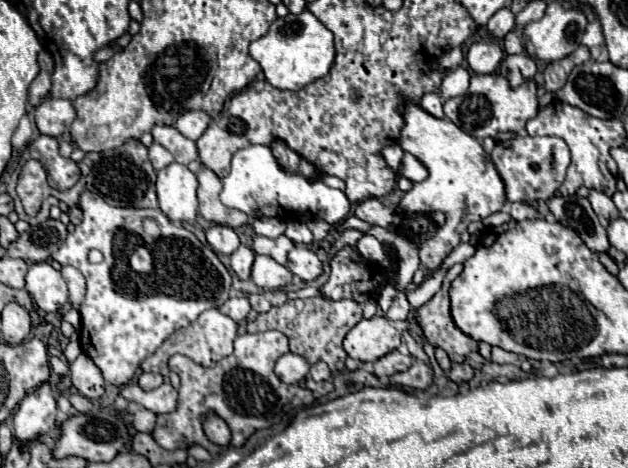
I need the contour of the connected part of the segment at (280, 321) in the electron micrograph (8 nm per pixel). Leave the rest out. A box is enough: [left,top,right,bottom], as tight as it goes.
[247,298,363,372]

